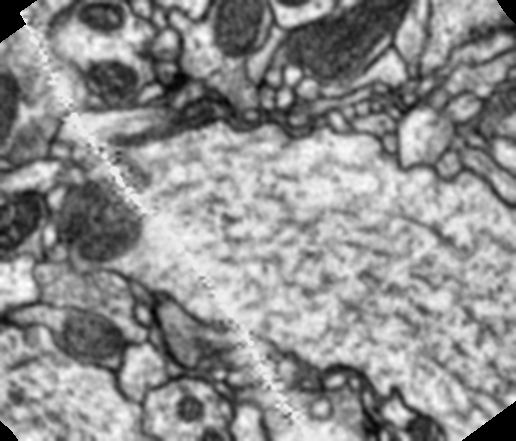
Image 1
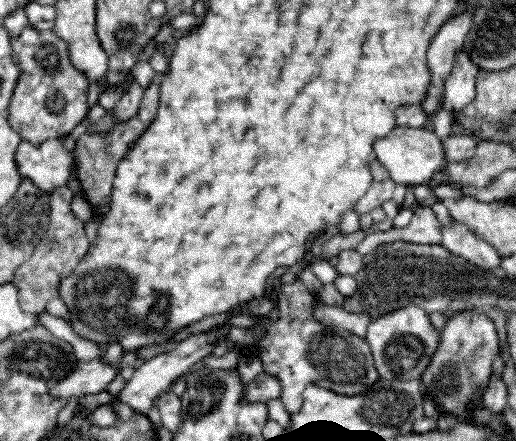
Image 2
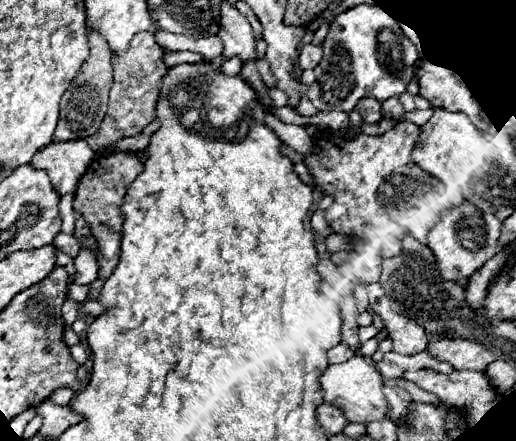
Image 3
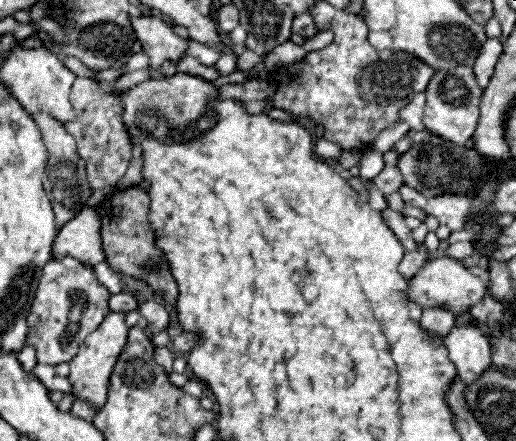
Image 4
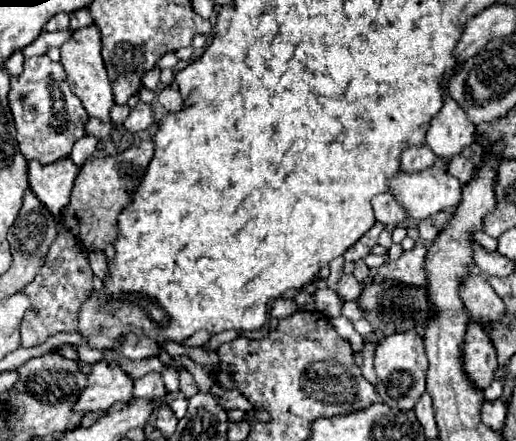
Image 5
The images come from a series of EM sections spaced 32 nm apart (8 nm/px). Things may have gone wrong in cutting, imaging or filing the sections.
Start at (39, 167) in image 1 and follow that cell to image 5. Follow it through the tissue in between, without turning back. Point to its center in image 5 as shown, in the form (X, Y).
(108, 384)

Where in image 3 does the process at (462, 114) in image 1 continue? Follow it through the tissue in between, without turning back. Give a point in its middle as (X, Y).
(384, 433)

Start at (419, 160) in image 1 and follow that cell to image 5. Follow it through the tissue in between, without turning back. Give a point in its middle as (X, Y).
(423, 194)

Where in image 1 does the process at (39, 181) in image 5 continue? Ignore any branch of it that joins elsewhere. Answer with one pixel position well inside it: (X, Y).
(142, 367)

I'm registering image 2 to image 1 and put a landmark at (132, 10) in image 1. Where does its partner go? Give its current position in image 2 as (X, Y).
(262, 435)

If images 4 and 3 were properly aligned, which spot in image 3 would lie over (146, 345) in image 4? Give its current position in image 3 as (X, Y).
(62, 291)

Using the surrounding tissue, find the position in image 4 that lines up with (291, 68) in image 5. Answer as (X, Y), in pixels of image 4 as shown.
(301, 389)

